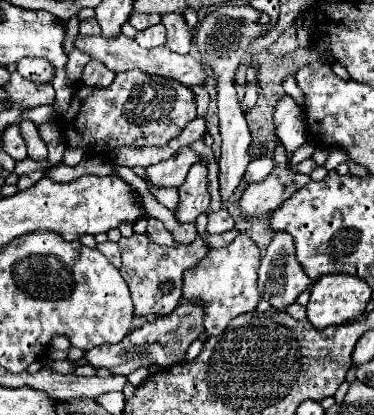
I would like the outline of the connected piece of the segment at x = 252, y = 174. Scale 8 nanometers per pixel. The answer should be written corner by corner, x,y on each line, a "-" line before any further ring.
264,157
264,159
252,159
248,169
246,169
246,175
244,179
248,183
256,183
256,181
264,181
264,177
268,177
272,173
272,169
276,167
274,159
272,157

